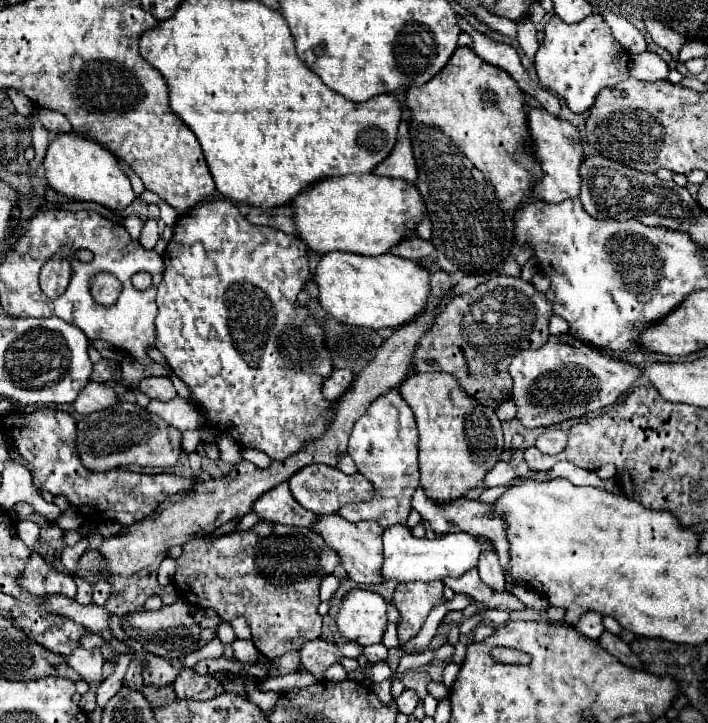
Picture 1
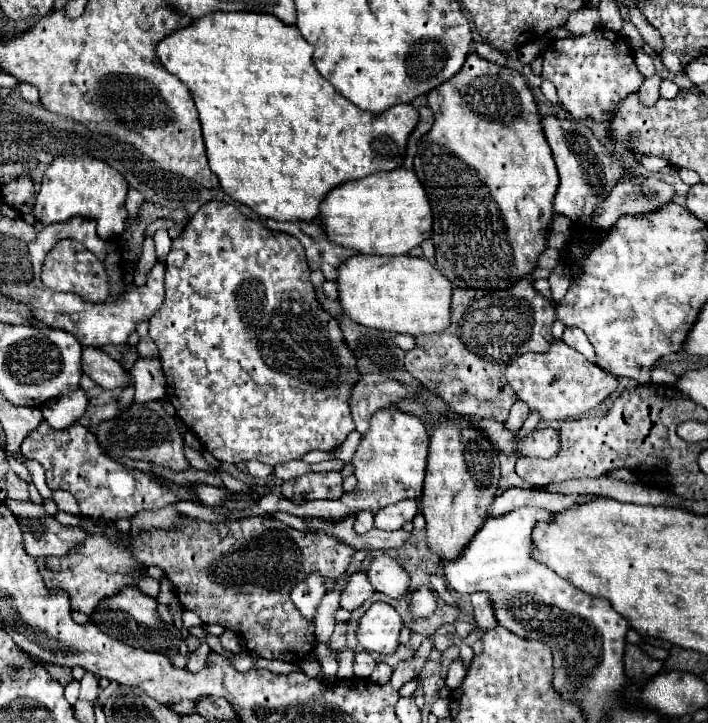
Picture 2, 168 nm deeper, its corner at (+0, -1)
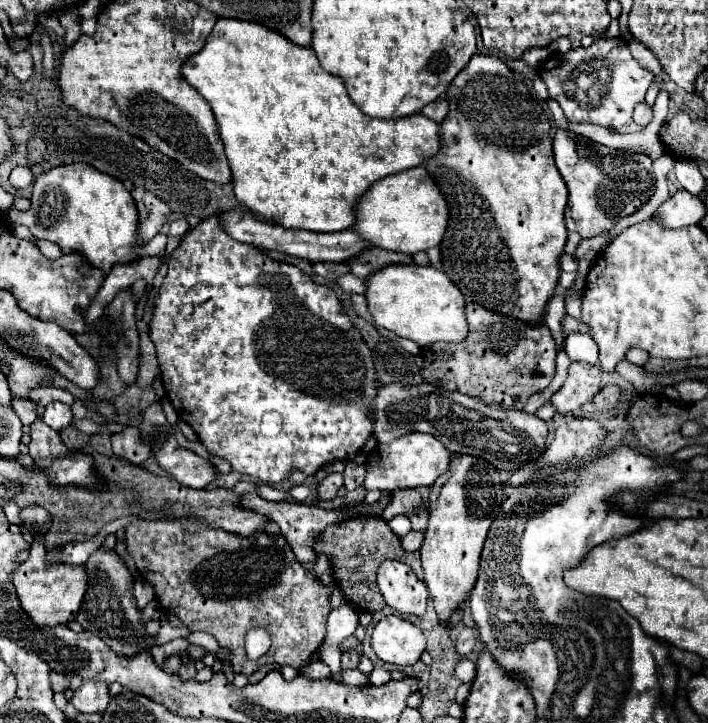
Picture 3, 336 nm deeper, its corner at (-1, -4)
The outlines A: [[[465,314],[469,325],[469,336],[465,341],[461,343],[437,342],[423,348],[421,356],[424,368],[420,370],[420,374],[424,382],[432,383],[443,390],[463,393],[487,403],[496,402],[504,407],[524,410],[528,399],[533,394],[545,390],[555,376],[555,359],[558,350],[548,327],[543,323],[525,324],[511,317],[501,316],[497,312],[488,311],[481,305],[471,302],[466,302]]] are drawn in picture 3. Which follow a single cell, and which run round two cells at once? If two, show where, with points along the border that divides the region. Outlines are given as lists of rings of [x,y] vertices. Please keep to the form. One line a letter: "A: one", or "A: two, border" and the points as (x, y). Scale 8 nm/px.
A: one

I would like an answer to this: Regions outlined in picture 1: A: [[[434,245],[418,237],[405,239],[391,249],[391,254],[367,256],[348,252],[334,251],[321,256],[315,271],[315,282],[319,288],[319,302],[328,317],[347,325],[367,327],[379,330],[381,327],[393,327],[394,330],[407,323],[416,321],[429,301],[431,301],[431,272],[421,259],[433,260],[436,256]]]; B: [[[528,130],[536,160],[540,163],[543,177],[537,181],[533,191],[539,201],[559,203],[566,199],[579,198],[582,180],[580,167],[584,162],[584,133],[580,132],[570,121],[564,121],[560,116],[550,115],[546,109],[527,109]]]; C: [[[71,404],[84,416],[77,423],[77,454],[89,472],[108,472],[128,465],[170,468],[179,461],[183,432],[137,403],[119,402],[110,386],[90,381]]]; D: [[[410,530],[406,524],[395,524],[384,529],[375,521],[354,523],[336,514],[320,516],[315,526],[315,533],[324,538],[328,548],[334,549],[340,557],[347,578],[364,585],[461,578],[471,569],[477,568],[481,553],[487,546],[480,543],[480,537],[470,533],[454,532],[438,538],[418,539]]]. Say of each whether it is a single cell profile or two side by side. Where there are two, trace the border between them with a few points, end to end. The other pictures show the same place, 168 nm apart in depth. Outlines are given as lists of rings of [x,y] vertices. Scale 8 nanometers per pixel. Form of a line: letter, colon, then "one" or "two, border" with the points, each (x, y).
A: two, border (390, 254), (405, 258), (419, 261)
B: one
C: two, border (119, 402), (113, 407), (96, 410), (84, 416)
D: two, border (384, 529), (382, 532), (383, 563), (380, 568), (380, 575), (385, 581)

